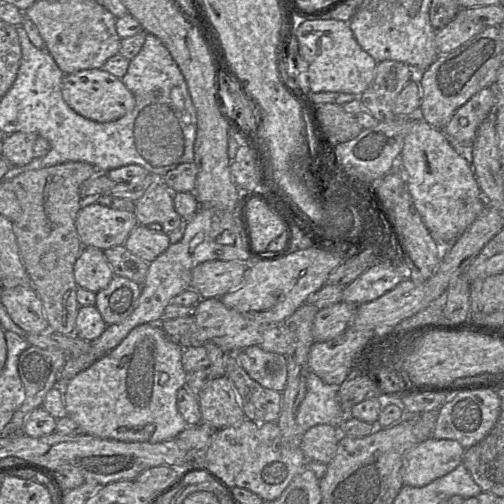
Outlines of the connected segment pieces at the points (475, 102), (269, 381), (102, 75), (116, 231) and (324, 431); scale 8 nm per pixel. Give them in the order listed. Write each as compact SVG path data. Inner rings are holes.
M490 87L483 88L458 107L449 122L440 129L453 148L469 162L479 125L492 113L495 105Z
M259 345L234 352L240 366L261 386L282 393L287 381L286 355L267 352Z
M102 68L81 70L65 75L62 82L62 95L65 102L76 113L101 123L115 121L135 106L135 97L122 80Z
M86 201L75 221L82 245L102 251L123 245L138 224L134 211L112 209L95 201Z
M319 424L305 432L299 446L308 461L327 465L336 453L340 436L339 429L336 427Z

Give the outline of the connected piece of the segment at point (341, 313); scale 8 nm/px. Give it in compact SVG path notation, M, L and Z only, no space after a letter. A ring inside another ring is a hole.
M341 300L319 310L312 325L314 341L328 341L343 333L351 325L356 306Z

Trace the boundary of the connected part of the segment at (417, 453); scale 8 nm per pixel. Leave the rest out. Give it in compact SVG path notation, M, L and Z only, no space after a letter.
M425 440L405 454L403 485L423 487L450 473L462 463L465 451L456 440Z

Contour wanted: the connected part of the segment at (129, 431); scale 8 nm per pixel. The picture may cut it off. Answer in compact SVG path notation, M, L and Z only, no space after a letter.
M160 324L135 327L116 348L63 385L66 414L89 436L150 443L174 439L188 426L176 405L176 394L185 387L189 376L182 365L183 350L179 343L164 332Z

